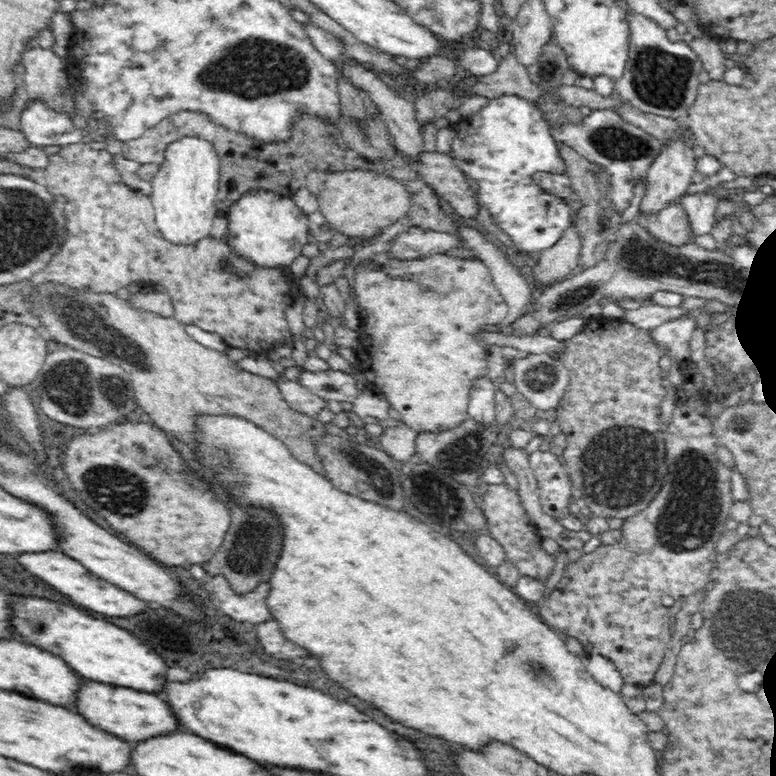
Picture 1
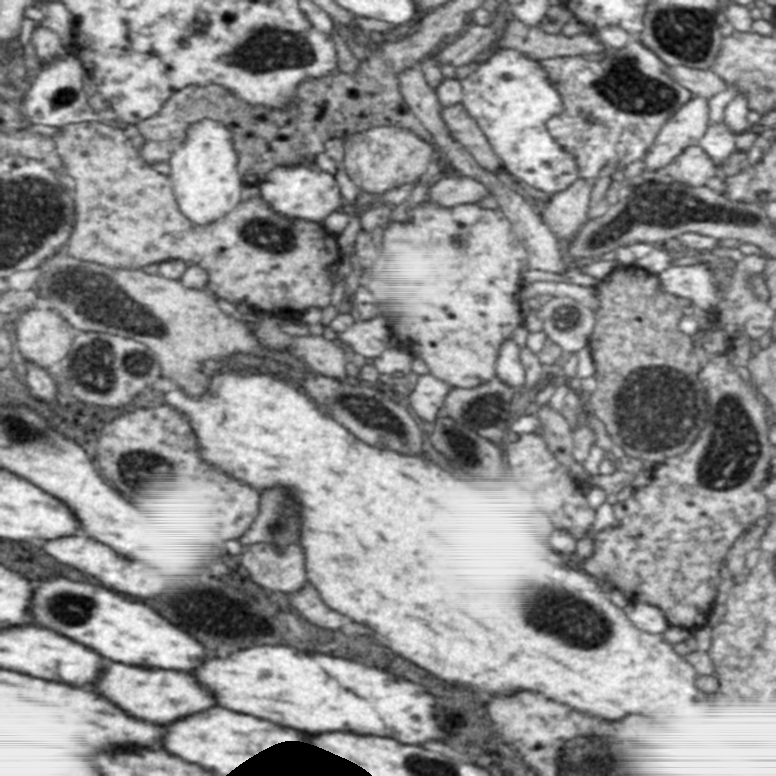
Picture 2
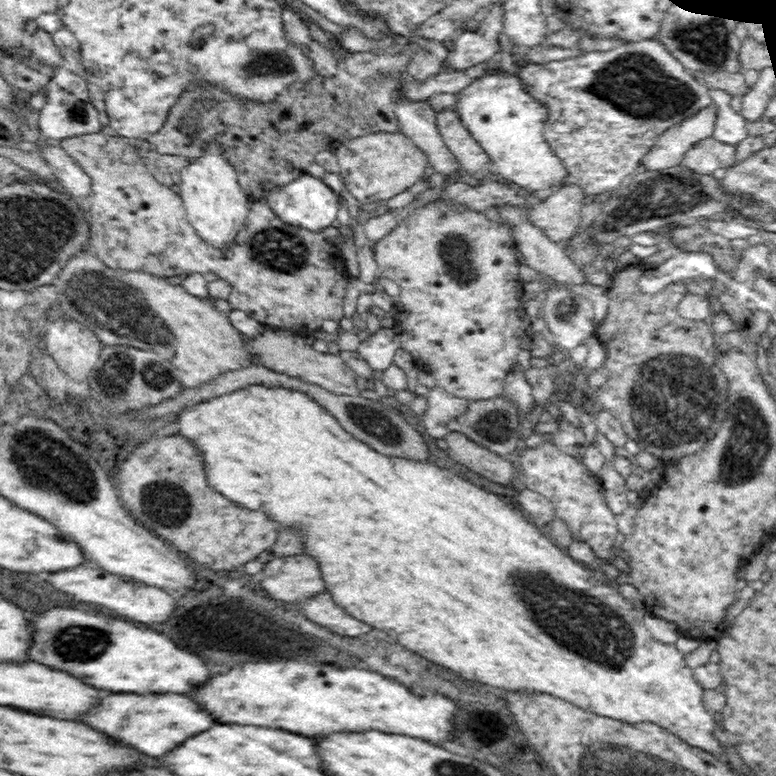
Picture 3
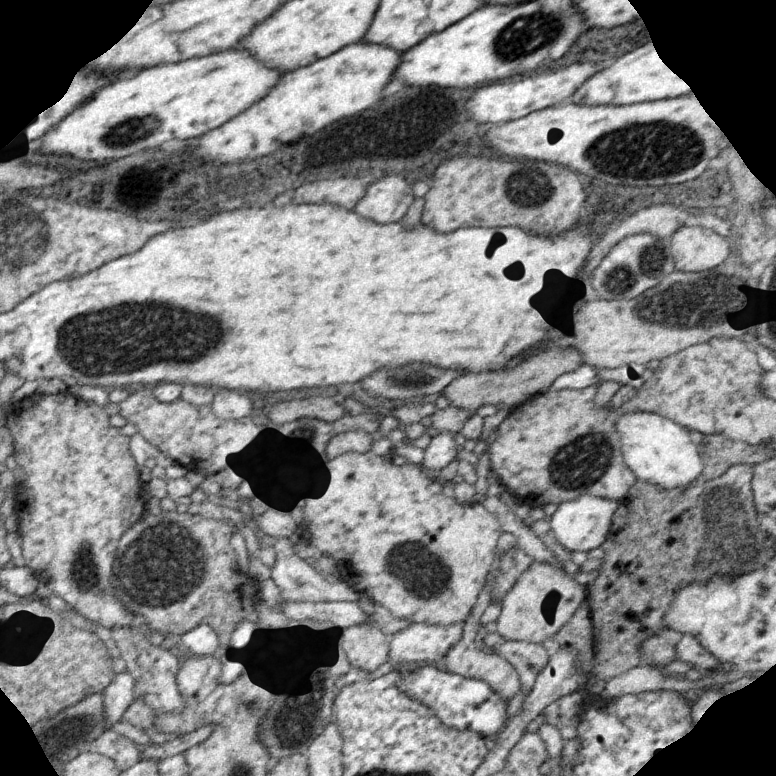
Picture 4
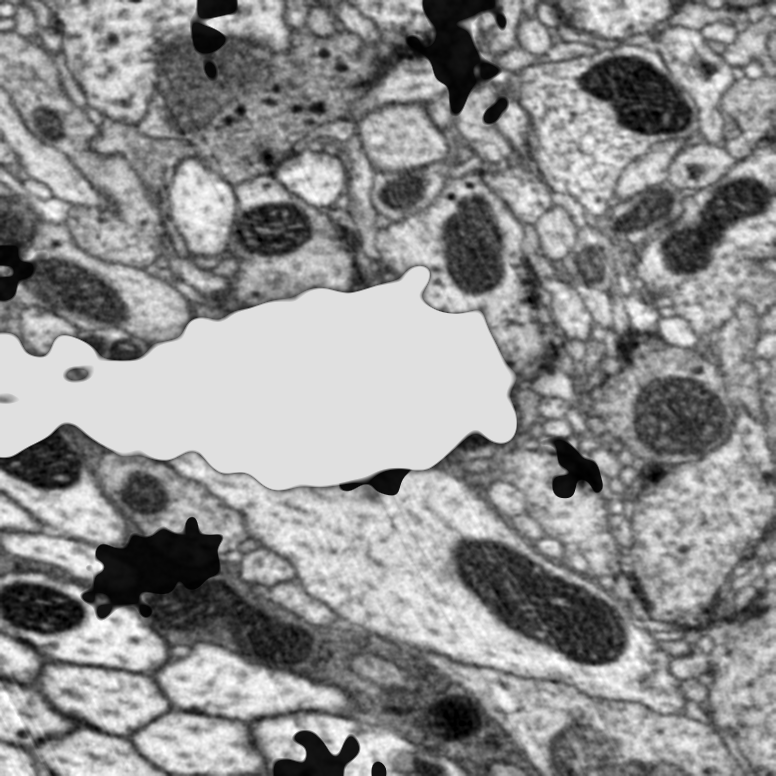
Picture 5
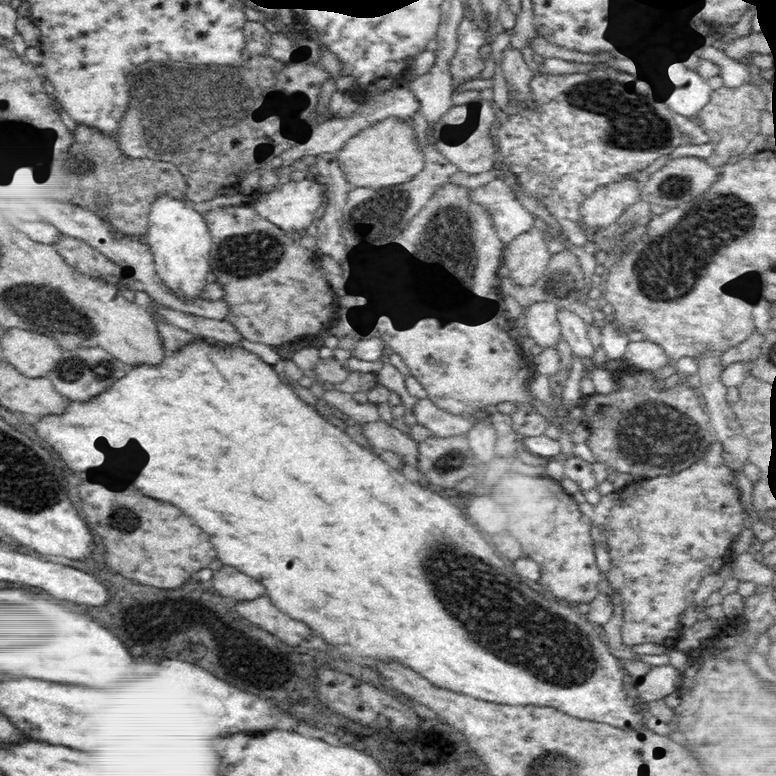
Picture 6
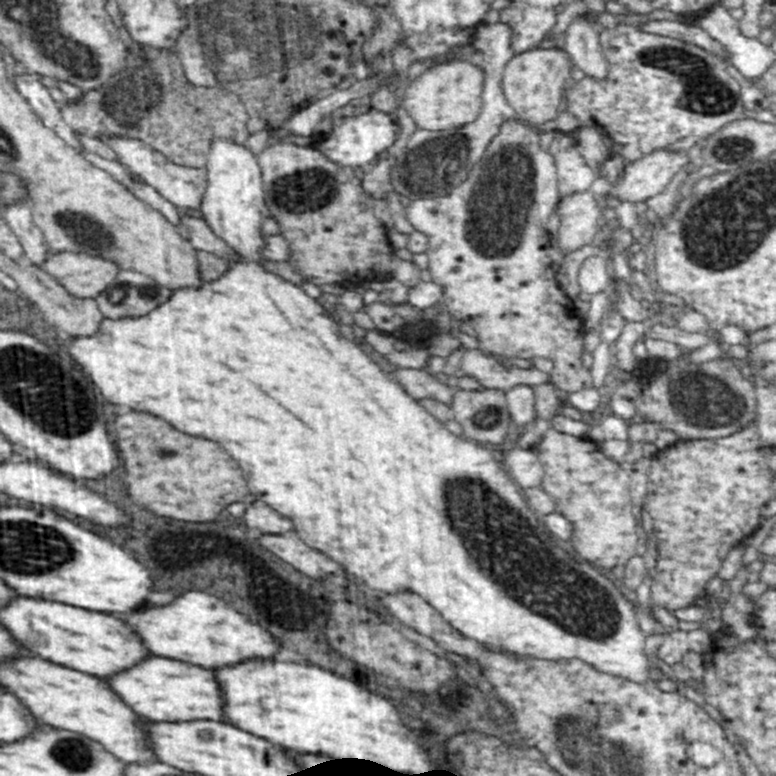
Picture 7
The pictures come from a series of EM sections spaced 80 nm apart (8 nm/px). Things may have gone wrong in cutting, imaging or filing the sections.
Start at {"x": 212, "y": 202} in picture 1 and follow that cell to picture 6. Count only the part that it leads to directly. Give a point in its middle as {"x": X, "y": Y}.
{"x": 179, "y": 237}

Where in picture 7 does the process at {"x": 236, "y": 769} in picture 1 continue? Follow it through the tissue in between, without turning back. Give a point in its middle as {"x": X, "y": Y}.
{"x": 158, "y": 689}

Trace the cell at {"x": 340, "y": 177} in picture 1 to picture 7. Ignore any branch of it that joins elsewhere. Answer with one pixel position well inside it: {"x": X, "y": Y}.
{"x": 446, "y": 97}

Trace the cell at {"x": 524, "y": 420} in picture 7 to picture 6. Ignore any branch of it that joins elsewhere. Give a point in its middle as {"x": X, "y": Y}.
{"x": 483, "y": 439}

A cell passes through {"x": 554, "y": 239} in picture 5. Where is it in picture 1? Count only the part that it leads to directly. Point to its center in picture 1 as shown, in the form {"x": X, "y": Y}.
{"x": 554, "y": 265}

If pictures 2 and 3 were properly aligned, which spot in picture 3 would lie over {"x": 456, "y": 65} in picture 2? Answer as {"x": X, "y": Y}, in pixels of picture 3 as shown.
{"x": 441, "y": 75}

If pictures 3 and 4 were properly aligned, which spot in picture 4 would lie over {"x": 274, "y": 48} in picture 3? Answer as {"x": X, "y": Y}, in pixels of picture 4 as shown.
{"x": 694, "y": 627}

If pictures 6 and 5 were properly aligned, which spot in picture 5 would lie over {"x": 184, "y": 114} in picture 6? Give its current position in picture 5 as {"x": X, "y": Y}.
{"x": 210, "y": 86}

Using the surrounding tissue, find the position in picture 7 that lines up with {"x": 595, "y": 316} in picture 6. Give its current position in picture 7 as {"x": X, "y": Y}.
{"x": 642, "y": 274}

